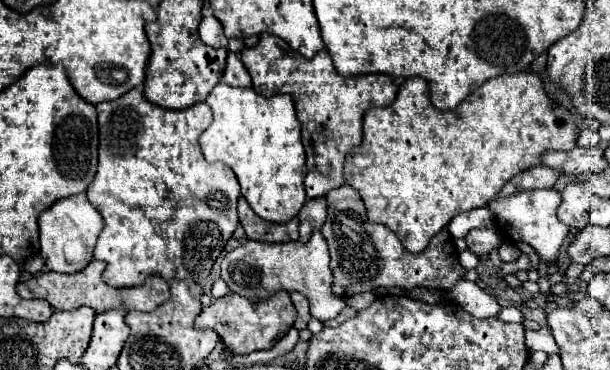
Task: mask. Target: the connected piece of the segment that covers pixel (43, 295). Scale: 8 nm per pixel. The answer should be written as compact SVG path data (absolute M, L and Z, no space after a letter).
M92 260L82 272L76 272L76 274L42 272L42 274L32 276L26 282L20 282L18 284L18 294L22 298L28 298L28 300L34 300L34 298L46 300L56 310L76 310L80 306L90 306L96 314L112 310L112 308L152 312L162 302L166 302L168 296L170 296L168 282L162 280L160 276L150 276L144 282L144 286L136 286L136 288L112 288L112 286L108 286L108 284L102 282L102 272L104 272L104 262L100 262L100 260Z

